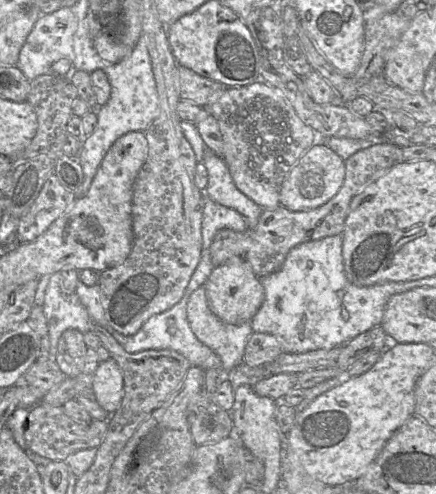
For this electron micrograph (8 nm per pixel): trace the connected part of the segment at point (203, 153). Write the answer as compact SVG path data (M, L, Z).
M181 121L180 126L185 138L195 153L196 161L203 162L208 172L208 183L204 189L205 197L236 210L245 220L246 229L254 228L263 209L244 195L236 187L227 164L223 158L206 147L195 123Z

